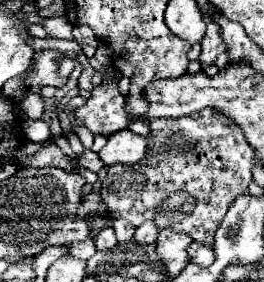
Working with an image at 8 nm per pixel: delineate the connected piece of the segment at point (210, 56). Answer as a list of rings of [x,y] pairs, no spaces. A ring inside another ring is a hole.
[[[204,16],[204,22],[208,24],[208,30],[202,40],[202,54],[200,54],[198,62],[202,66],[210,66],[210,64],[216,64],[218,54],[226,52],[226,44],[222,42],[222,38],[218,34],[218,24],[210,16]]]

